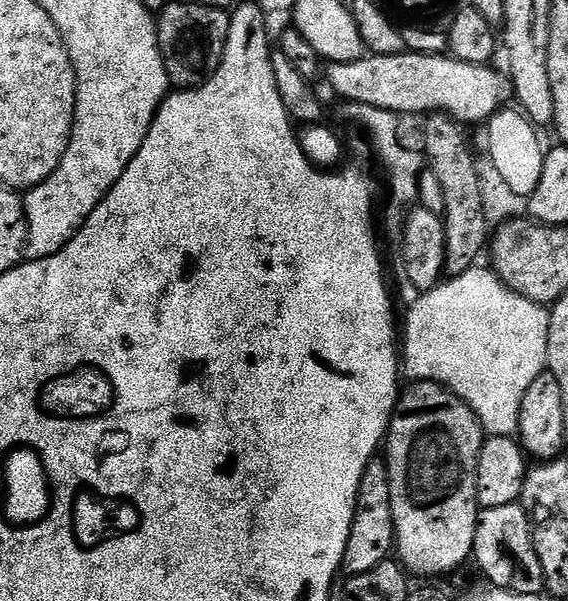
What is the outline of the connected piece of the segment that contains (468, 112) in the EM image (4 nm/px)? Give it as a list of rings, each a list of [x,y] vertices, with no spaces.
[[[367,53],[351,62],[331,62],[325,67],[324,78],[330,81],[330,86],[339,94],[339,99],[347,102],[384,108],[399,116],[425,116],[437,112],[447,114],[449,118],[455,118],[463,124],[489,123],[511,97],[512,87],[507,75],[497,74],[493,65],[468,64],[445,53],[410,53],[392,56]]]

